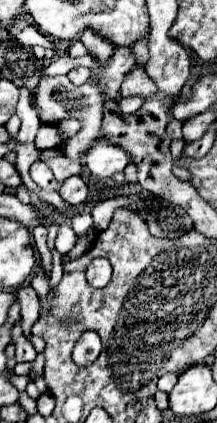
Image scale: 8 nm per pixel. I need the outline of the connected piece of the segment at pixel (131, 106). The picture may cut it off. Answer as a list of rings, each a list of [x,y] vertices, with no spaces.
[[[121,97],[121,99],[117,99],[117,103],[123,113],[135,113],[141,107],[143,97]]]

